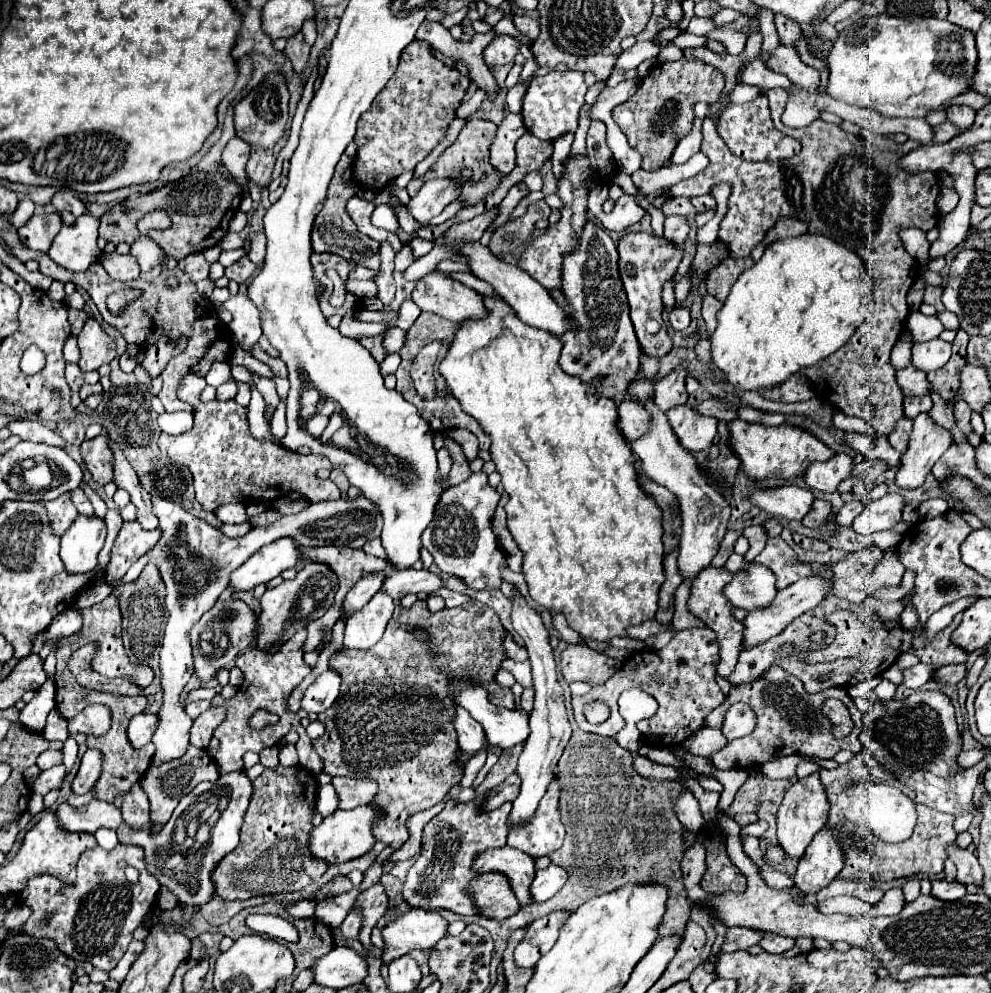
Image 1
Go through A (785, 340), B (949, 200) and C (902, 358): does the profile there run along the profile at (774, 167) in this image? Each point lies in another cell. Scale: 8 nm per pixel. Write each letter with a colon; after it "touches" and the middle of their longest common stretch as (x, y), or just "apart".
A: touches (871, 296)
B: touches (935, 201)
C: touches (890, 355)

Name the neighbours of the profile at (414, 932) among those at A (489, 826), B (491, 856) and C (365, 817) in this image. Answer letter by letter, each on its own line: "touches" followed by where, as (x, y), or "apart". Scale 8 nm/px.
A: touches (425, 908)
B: apart
C: apart

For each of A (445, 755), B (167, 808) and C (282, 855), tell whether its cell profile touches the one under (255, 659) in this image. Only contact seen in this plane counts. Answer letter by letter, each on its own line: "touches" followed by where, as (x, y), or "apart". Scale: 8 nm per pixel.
A: touches (318, 754)
B: touches (217, 765)
C: touches (307, 769)

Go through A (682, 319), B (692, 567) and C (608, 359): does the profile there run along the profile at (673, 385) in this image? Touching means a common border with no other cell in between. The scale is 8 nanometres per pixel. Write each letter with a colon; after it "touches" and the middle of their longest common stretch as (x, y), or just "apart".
A: apart
B: touches (654, 401)
C: apart

